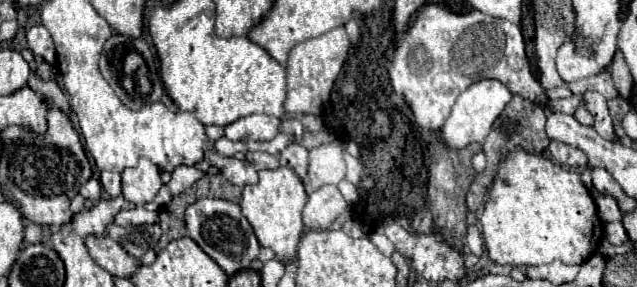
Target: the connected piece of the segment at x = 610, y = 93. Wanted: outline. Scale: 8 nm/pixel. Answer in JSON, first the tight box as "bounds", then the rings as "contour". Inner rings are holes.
{"bounds":[592,71,618,99],"contour":[[[610,71],[596,75],[596,77],[594,77],[594,85],[592,85],[592,87],[594,87],[594,91],[602,93],[606,99],[614,99],[614,97],[618,97],[618,93],[616,93],[616,89],[614,89],[614,85],[612,85]]]}

